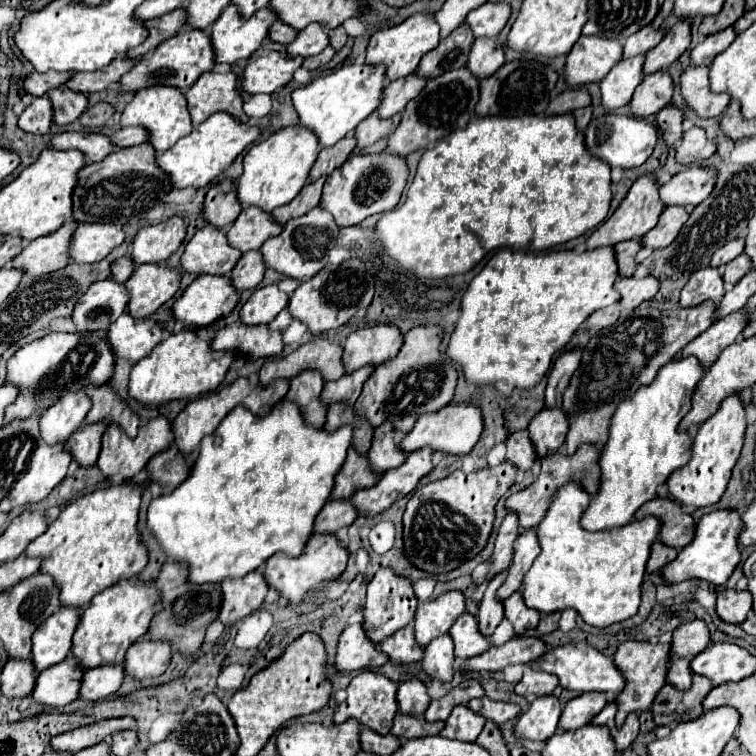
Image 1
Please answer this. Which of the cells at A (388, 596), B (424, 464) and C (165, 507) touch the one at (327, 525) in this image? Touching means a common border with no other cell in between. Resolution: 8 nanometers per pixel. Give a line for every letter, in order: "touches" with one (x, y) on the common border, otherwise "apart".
A: apart
B: touches (355, 506)
C: touches (317, 515)

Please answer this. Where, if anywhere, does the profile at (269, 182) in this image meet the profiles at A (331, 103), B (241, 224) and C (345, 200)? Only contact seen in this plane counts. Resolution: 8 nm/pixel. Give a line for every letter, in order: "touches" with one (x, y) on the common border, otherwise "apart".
A: touches (313, 132)
B: touches (258, 207)
C: apart

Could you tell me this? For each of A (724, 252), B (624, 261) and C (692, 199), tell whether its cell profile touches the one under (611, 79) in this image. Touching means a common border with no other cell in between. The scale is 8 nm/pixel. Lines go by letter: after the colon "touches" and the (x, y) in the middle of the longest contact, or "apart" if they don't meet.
A: apart
B: apart
C: apart

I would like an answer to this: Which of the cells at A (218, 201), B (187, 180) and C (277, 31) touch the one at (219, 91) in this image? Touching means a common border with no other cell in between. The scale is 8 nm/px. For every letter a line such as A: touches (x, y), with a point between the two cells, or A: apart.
A: apart
B: touches (223, 112)
C: apart

